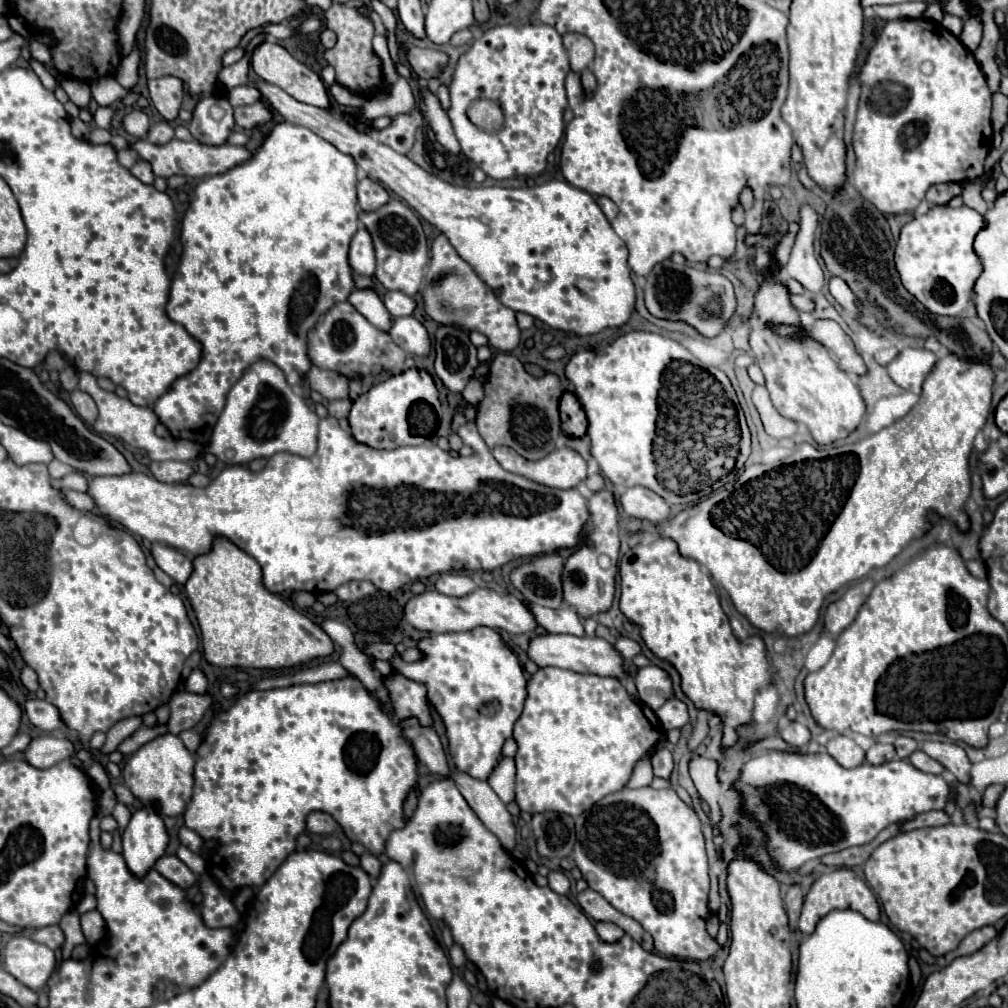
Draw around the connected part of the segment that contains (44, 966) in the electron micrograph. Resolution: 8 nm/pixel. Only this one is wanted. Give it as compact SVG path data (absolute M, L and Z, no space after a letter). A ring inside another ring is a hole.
M14 935L4 947L4 967L22 985L40 991L56 965L52 949L32 941L26 935Z

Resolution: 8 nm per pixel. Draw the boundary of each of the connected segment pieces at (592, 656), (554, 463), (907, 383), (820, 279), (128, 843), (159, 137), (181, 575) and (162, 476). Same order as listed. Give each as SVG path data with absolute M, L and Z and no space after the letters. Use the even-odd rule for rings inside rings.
M534 635L528 643L528 657L538 667L562 667L578 673L596 673L602 677L622 679L624 671L628 671L628 663L616 653L616 649L598 637L576 637L576 635Z
M494 447L494 459L510 473L518 473L528 477L540 485L554 489L574 489L582 481L586 481L588 465L586 461L572 449L562 447L552 451L554 455L546 455L536 463L528 463L510 447Z
M908 347L908 349L900 351L900 355L886 369L896 385L920 395L922 383L928 377L928 373L934 369L936 361L938 359L932 351Z
M804 205L800 209L800 231L796 237L796 243L790 253L790 261L786 263L784 271L788 277L800 281L804 289L810 293L818 293L824 285L824 273L818 265L816 253L814 253L814 229L818 225L818 215L812 207Z
M140 807L124 829L122 845L122 857L130 873L142 879L166 851L168 833L164 829L164 817L152 807Z
M160 121L152 125L148 131L148 141L154 145L166 145L172 139L174 139L174 127L168 121Z
M152 543L150 549L156 565L168 573L178 585L184 585L188 575L192 573L192 557L184 555L182 551L174 549L174 547L166 547L162 543Z
M162 461L162 463L152 463L150 471L156 479L164 483L184 483L190 479L194 469L188 463L182 461Z

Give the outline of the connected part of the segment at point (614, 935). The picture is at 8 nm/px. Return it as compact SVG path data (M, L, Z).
M596 923L594 925L596 927L596 933L598 933L598 937L602 939L602 941L606 941L606 943L616 943L616 941L620 941L622 937L624 937L624 931L620 929L620 927L616 927L614 923Z

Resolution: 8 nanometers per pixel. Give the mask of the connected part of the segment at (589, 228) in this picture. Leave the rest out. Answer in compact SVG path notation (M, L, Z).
M262 79L254 81L254 85L262 91L264 101L280 113L286 121L308 127L316 135L330 141L342 153L350 155L358 167L364 169L370 177L378 179L398 197L402 197L412 209L416 209L428 223L440 229L458 255L468 261L474 271L484 279L484 283L498 293L498 299L514 309L524 311L546 325L562 331L572 331L576 335L592 335L606 327L624 325L634 309L634 285L628 271L628 249L624 241L614 233L602 209L594 201L594 197L586 191L572 187L566 181L548 181L538 187L526 189L504 189L504 187L460 187L452 185L422 167L410 161L406 155L396 153L388 145L380 143L376 137L358 131L352 123L334 117L326 109L300 103L290 97L280 87L266 83Z

